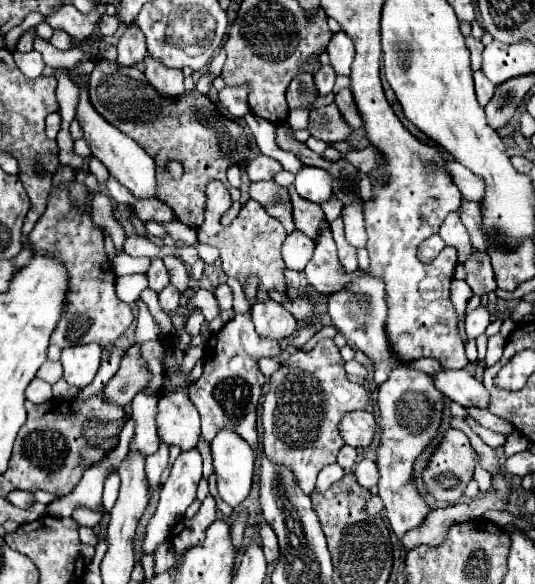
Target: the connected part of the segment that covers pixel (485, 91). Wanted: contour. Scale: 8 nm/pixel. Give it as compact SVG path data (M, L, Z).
M478 70L474 72L474 84L476 84L476 96L478 96L478 102L480 106L486 106L486 102L490 100L490 96L494 94L494 84Z

